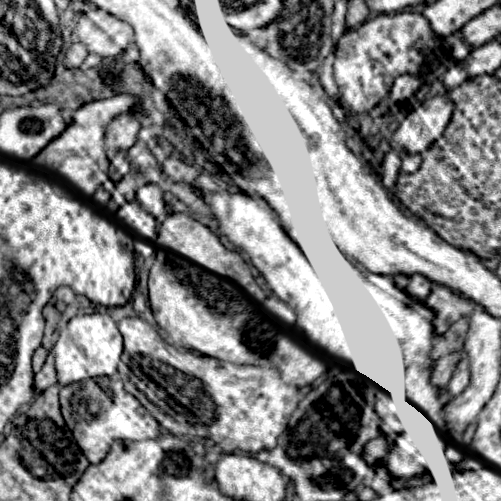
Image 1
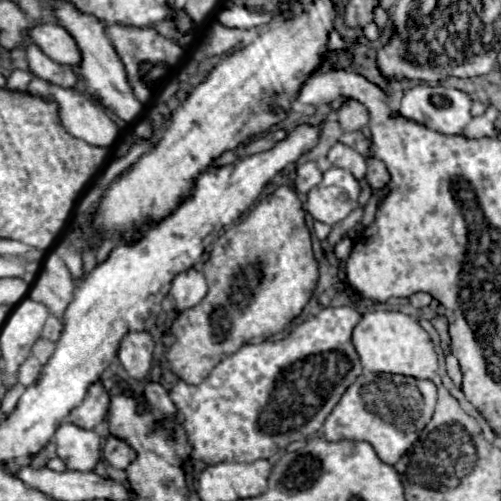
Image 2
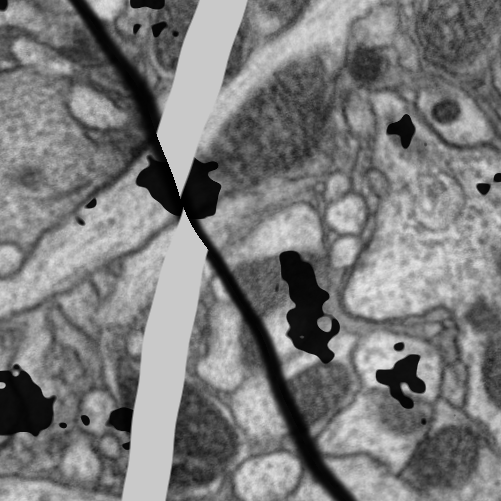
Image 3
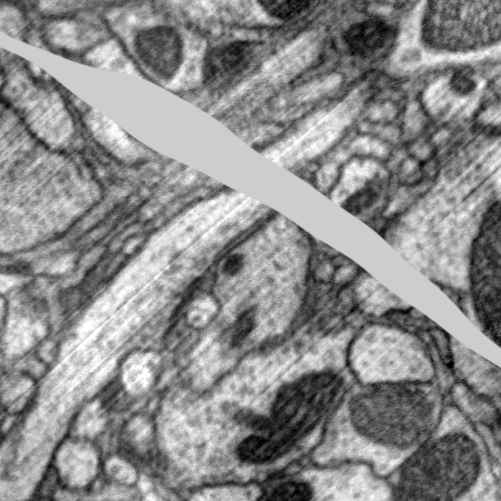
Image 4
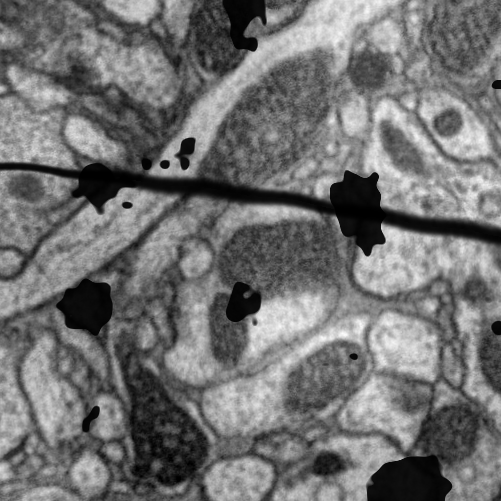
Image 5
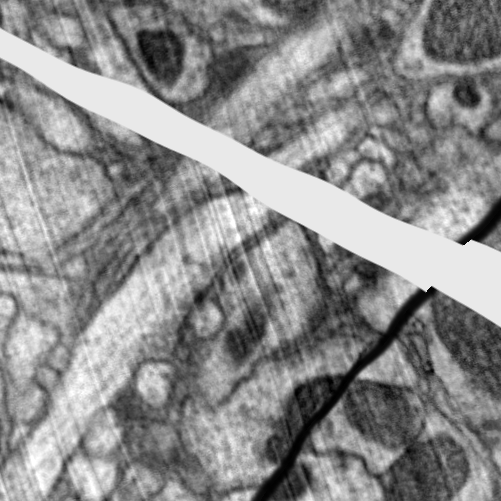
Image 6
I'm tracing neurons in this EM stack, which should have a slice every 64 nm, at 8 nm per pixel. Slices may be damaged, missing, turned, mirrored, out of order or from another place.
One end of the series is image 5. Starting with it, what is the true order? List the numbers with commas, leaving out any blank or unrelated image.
5, 3, 1, 2, 6, 4

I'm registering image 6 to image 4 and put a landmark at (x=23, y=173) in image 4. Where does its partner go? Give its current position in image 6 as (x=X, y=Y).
(x=33, y=173)

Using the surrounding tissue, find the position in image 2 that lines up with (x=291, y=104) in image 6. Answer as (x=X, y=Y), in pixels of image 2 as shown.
(x=263, y=110)

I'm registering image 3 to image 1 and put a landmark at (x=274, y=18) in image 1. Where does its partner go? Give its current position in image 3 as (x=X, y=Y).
(x=244, y=31)

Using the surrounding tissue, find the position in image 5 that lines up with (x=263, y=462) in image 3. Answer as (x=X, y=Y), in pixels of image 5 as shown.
(x=234, y=465)

